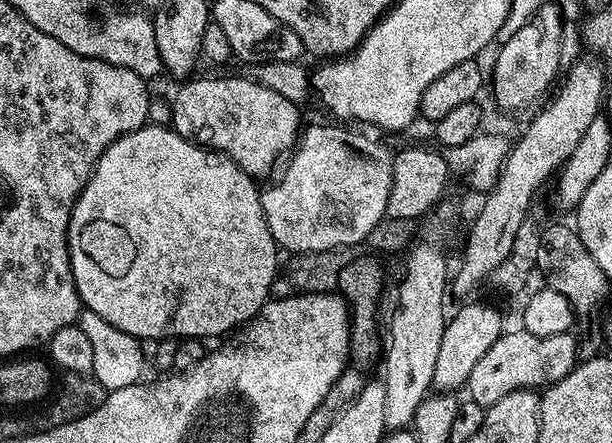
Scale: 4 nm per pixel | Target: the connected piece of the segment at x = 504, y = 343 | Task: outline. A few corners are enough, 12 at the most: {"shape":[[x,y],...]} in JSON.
{"shape":[[570,331],[504,333],[465,390],[485,409],[549,387],[578,362]]}

